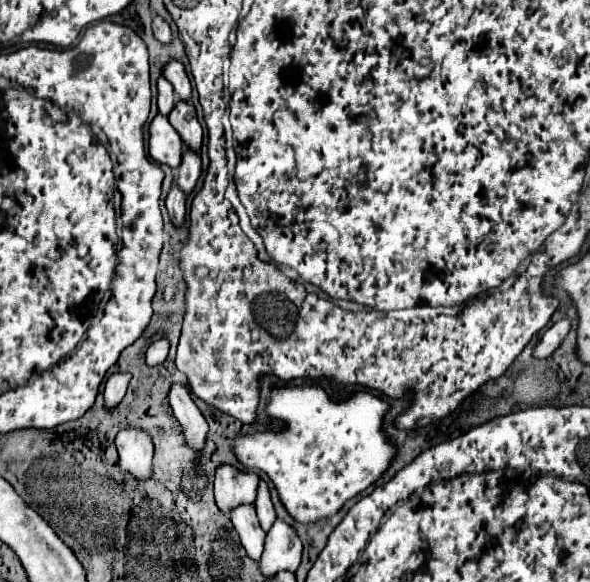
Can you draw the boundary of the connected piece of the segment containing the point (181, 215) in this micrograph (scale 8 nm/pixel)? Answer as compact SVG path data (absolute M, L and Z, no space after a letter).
M173 187L167 195L167 201L165 201L165 207L169 211L169 217L171 217L171 223L173 227L181 227L183 221L185 221L185 195Z

